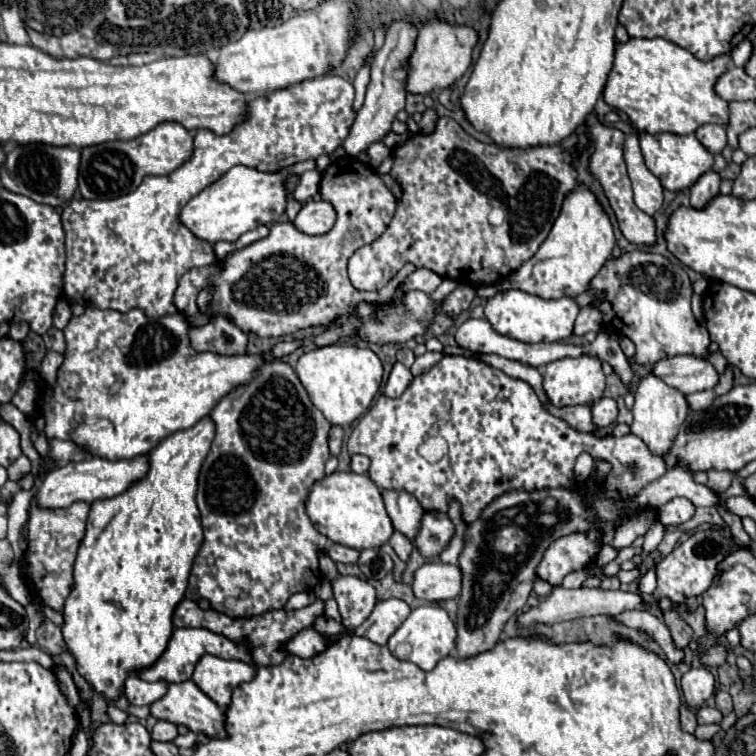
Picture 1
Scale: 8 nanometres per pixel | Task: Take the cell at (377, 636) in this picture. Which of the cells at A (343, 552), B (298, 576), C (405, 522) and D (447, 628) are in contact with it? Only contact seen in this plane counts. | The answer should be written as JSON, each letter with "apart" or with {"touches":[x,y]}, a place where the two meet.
{"A":"apart","B":"apart","C":"apart","D":{"touches":[407,617]}}

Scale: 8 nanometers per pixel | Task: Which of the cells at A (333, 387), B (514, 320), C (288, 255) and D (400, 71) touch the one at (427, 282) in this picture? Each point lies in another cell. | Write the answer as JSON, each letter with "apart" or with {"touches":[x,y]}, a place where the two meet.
{"A":"apart","B":"apart","C":{"touches":[407,277]},"D":"apart"}

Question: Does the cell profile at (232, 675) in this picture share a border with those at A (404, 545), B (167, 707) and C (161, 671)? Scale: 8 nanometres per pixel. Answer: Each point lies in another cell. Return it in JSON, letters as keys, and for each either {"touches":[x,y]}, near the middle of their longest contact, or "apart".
{"A":"apart","B":{"touches":[207,695]},"C":{"touches":[221,658]}}

